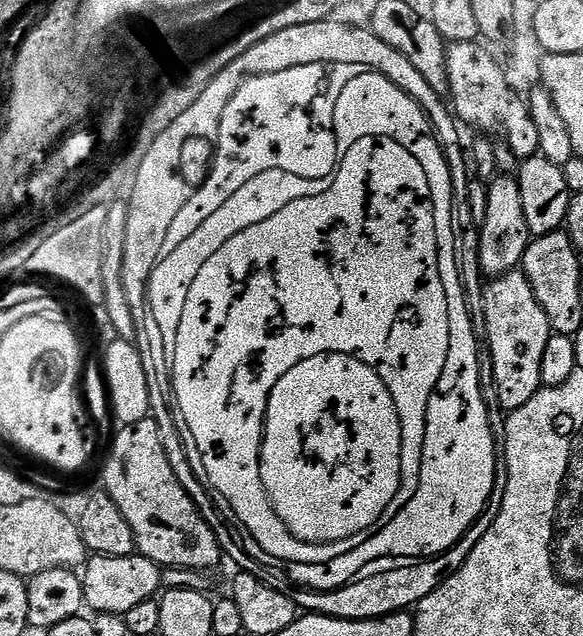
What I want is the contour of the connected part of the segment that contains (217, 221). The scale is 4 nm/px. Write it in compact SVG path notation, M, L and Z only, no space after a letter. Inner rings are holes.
M324 21L324 22L321 22L321 23L306 23L306 24L305 24L305 25L297 25L297 26L296 26L296 27L290 27L290 28L289 28L289 29L285 29L285 30L284 30L284 31L279 31L279 32L277 32L277 33L276 33L276 35L274 35L274 36L273 36L273 37L269 37L269 38L268 38L268 39L266 39L266 40L265 40L265 41L261 41L261 42L260 42L260 43L258 43L258 44L257 44L257 45L253 45L253 49L249 49L249 50L248 50L248 51L246 51L246 53L244 53L244 55L242 55L242 56L241 56L241 57L237 57L237 61L233 61L233 62L232 62L232 63L230 63L230 65L229 65L229 66L228 66L228 67L226 67L226 68L225 68L225 70L223 70L223 71L222 71L222 72L221 72L221 74L219 74L219 76L217 76L217 78L215 78L215 80L213 80L213 82L211 82L211 84L210 84L210 85L209 85L209 86L208 86L208 87L207 87L207 91L205 91L205 92L203 92L203 93L201 93L201 97L197 97L197 101L196 101L196 102L195 102L195 104L194 104L194 105L193 105L193 106L191 106L191 108L190 108L190 109L188 109L188 111L187 111L187 112L186 112L186 113L184 113L184 115L182 115L182 116L181 116L181 117L177 117L177 121L173 121L173 125L169 125L169 129L165 129L165 133L161 133L161 134L160 134L160 135L159 135L159 136L158 136L158 137L157 137L157 139L156 139L156 140L155 140L155 141L153 141L153 145L152 145L152 146L151 146L151 148L150 148L150 149L149 149L149 153L145 153L145 157L144 157L144 158L143 158L143 160L142 160L142 161L141 161L141 169L140 169L140 170L139 170L139 172L138 172L138 173L137 173L137 177L136 177L136 178L135 178L135 186L134 186L134 187L132 187L132 188L131 188L131 190L130 190L130 192L129 192L129 202L128 202L128 204L127 204L127 208L128 208L128 209L129 209L129 225L128 225L128 226L127 226L127 232L126 232L126 233L125 233L125 265L124 265L124 266L123 266L123 280L124 280L124 281L125 281L125 293L126 293L126 294L127 294L127 296L128 296L128 297L129 297L129 305L130 305L130 306L131 306L131 308L132 308L132 309L133 309L133 317L134 317L134 318L135 318L135 320L136 320L136 321L137 321L137 329L138 329L138 330L139 330L139 333L138 333L138 336L137 336L137 346L138 346L138 349L139 349L139 351L140 351L140 352L141 352L141 353L142 353L142 355L143 355L143 364L144 364L144 365L145 365L145 373L146 373L146 374L147 374L147 380L148 380L148 381L149 381L149 393L150 393L150 394L151 394L151 409L152 409L152 412L153 412L153 417L154 417L154 418L155 418L155 420L156 420L156 421L157 421L157 425L158 425L158 426L159 426L159 432L160 432L160 433L161 433L161 437L162 437L162 438L163 438L163 444L164 444L164 445L165 445L165 449L166 449L166 450L167 450L167 456L168 456L168 457L169 457L169 461L170 461L170 462L171 462L171 464L172 464L172 465L173 465L173 469L174 469L174 470L175 470L175 472L176 472L176 473L177 473L177 477L178 477L178 478L179 478L179 480L180 480L180 481L181 481L181 485L185 485L185 489L186 489L186 490L187 490L187 492L188 492L188 493L189 493L189 497L190 497L190 498L191 498L191 499L192 499L192 500L193 500L193 501L194 501L194 502L195 502L195 503L196 503L196 504L197 504L197 505L198 505L198 507L199 507L199 512L201 512L201 513L202 513L202 515L203 515L203 520L205 520L205 522L207 522L207 523L208 523L208 525L209 525L209 526L210 526L210 527L212 527L212 528L213 528L213 530L214 530L214 531L215 531L215 536L216 536L216 537L217 537L217 541L218 541L218 542L219 542L219 546L220 546L220 548L221 548L221 551L222 551L222 554L223 554L223 555L224 555L224 556L226 556L226 558L227 558L227 555L228 555L228 557L229 557L229 558L231 558L231 559L232 559L232 561L233 561L233 562L235 562L235 563L236 563L236 565L237 565L237 566L239 566L239 568L238 568L238 570L239 570L239 571L240 571L240 572L243 572L243 573L246 573L246 574L249 574L249 575L252 575L252 576L253 576L253 577L257 577L257 578L258 578L258 579L259 579L259 580L260 580L260 581L261 581L261 582L263 582L263 583L264 583L264 584L265 584L265 585L269 585L269 586L270 586L270 587L272 587L272 588L273 588L273 589L277 589L277 590L278 590L278 591L280 591L280 592L281 592L281 593L285 593L285 594L286 594L286 595L288 595L288 597L290 597L290 598L291 598L291 599L292 599L292 601L294 601L294 603L295 603L295 606L296 606L296 608L299 608L299 609L302 609L302 610L303 610L303 611L304 611L304 612L307 612L307 613L318 613L318 614L321 614L321 615L332 615L332 617L334 617L334 618L335 618L335 619L380 619L380 618L381 618L381 616L382 616L382 615L393 615L393 614L395 614L395 612L397 612L397 611L407 611L407 610L408 610L408 609L411 609L411 608L414 608L414 607L415 607L415 606L416 606L416 605L417 605L417 604L418 604L418 603L419 603L419 602L420 602L420 601L422 601L422 599L424 599L424 598L425 598L425 596L427 596L427 595L428 595L428 594L429 594L429 593L433 593L433 589L437 589L437 588L438 588L438 587L440 587L440 585L442 585L442 583L443 583L443 581L444 581L444 579L446 579L446 578L447 578L447 576L449 576L449 575L452 575L452 573L453 573L453 572L455 572L455 571L456 571L456 569L457 569L457 568L458 568L458 567L460 567L460 566L461 566L461 564L463 564L463 562L464 562L464 561L465 561L465 557L469 557L469 553L470 553L470 552L471 552L471 550L472 550L472 549L473 549L473 545L477 545L477 541L481 541L481 537L482 537L482 536L483 536L483 534L484 534L484 533L485 533L485 529L489 529L489 525L490 525L490 524L491 524L491 523L492 523L492 522L493 522L493 520L495 520L495 512L496 512L496 508L495 508L495 507L494 507L494 506L493 506L493 499L492 499L492 503L491 503L491 494L493 494L493 493L494 493L494 491L495 491L495 494L496 494L496 491L497 491L497 483L496 483L496 487L495 487L495 455L496 455L496 459L497 459L497 439L496 439L496 443L495 443L495 435L494 435L494 433L493 433L493 432L491 432L491 419L490 419L490 417L489 417L489 416L487 416L487 412L488 412L488 411L489 411L489 405L491 405L491 404L494 404L494 403L495 403L495 402L496 402L496 401L497 401L497 397L496 397L496 388L495 388L495 387L494 387L494 376L493 376L493 375L491 375L491 374L489 374L489 373L485 373L485 374L484 374L484 375L485 375L485 376L483 376L483 377L482 377L482 379L481 379L481 383L479 383L479 365L480 365L480 363L481 363L481 349L482 349L482 350L483 350L483 345L482 345L482 342L481 342L481 341L483 341L483 340L486 340L486 337L487 337L487 331L486 331L486 330L485 330L485 329L484 329L484 313L483 313L483 300L482 300L482 292L481 292L481 291L480 291L480 290L477 290L477 288L480 288L480 287L481 287L481 286L482 286L482 283L483 283L483 279L482 279L482 276L481 276L481 272L480 272L480 269L479 269L479 254L478 254L478 247L479 247L479 237L478 237L478 228L477 228L477 227L476 227L476 226L475 226L475 224L473 224L473 222L472 222L472 219L471 219L471 215L470 215L470 209L469 209L469 205L468 205L468 183L469 183L469 181L470 181L470 180L471 180L471 179L470 179L470 176L469 176L469 174L467 174L467 167L468 167L468 171L469 171L469 163L468 163L468 160L467 160L467 159L466 159L466 158L465 158L465 160L463 160L463 151L464 151L464 155L465 155L465 147L462 147L462 145L461 145L461 144L459 144L459 131L458 131L458 129L457 129L457 128L455 128L455 123L456 123L456 120L455 120L455 119L454 119L454 118L453 118L453 115L452 115L452 112L451 112L451 111L450 111L450 110L449 110L449 107L448 107L448 104L447 104L447 103L446 103L446 102L444 102L444 100L443 100L443 99L442 99L442 98L441 98L441 97L440 97L440 96L439 96L439 95L438 95L438 94L437 94L437 93L433 93L433 89L429 89L429 84L427 84L427 83L426 83L426 81L425 81L425 77L421 77L421 73L417 73L417 69L413 69L413 65L409 65L409 61L405 61L405 57L401 57L401 53L397 53L397 49L389 49L389 45L385 45L385 41L381 41L381 40L380 40L380 39L378 39L378 37L376 37L376 36L375 36L375 34L373 34L373 32L372 32L372 31L371 31L371 30L369 30L369 29L364 29L364 28L363 28L363 31L362 31L362 29L361 29L361 28L359 28L359 27L350 27L350 25L349 25L349 24L347 24L347 23L335 23L335 22L336 22L336 21ZM225 79L233 79L233 83L229 83L229 89L227 89L227 93L225 93L225 105L223 105L223 109L221 109L221 111L219 111L219 115L217 115L217 117L219 117L219 119L210 119L210 118L209 118L209 116L208 116L208 97L213 97L213 93L215 93L215 89L217 89L217 91L219 91L219 89L221 89L221 93L223 93L223 89L225 89ZM471 285L473 285L473 286L475 286L475 287L476 287L476 291L472 291L472 289L471 289ZM481 393L483 393L483 399L484 399L484 401L482 401L482 403L479 403L479 395L480 395L480 394L481 394Z

